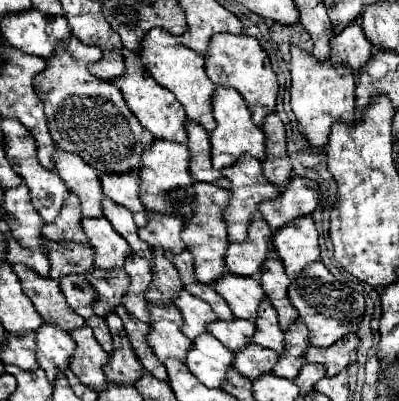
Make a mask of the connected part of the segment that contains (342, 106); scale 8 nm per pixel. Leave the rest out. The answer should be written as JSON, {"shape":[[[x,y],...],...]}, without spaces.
{"shape":[[[291,46],[291,110],[307,136],[309,144],[323,148],[331,132],[333,122],[353,122],[355,120],[355,74],[349,66],[333,66],[329,62],[319,62],[313,54]]]}

